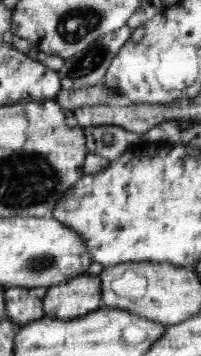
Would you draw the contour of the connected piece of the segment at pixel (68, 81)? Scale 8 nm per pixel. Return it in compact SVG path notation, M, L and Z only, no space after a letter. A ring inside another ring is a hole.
M124 26L116 32L102 36L86 51L76 52L69 57L58 70L62 78L62 89L73 90L84 87L94 87L104 79L106 67L130 39L133 29Z

